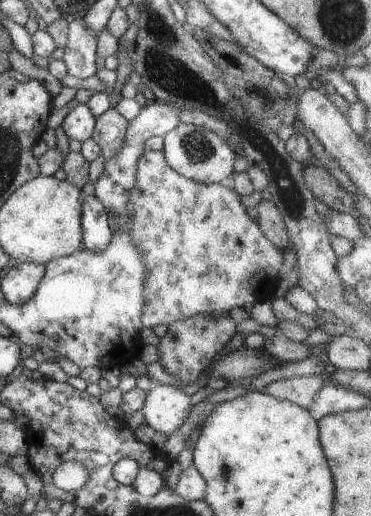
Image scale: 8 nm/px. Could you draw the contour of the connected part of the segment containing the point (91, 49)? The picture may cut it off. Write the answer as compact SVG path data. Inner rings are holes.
M82 20L69 23L68 41L62 61L68 68L68 74L75 78L89 78L96 74L97 35L94 35Z

